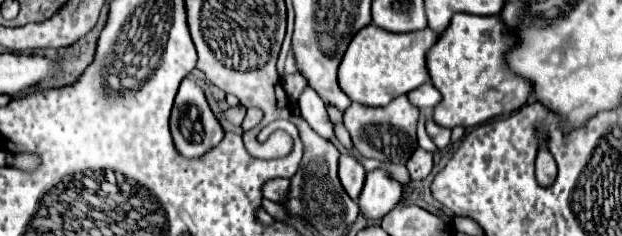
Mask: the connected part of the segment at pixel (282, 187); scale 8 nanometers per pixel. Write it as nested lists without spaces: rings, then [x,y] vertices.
[[[275,178],[275,180],[269,180],[265,186],[263,186],[263,196],[267,200],[273,200],[273,202],[283,202],[287,198],[287,192],[289,192],[289,180],[287,178]]]

